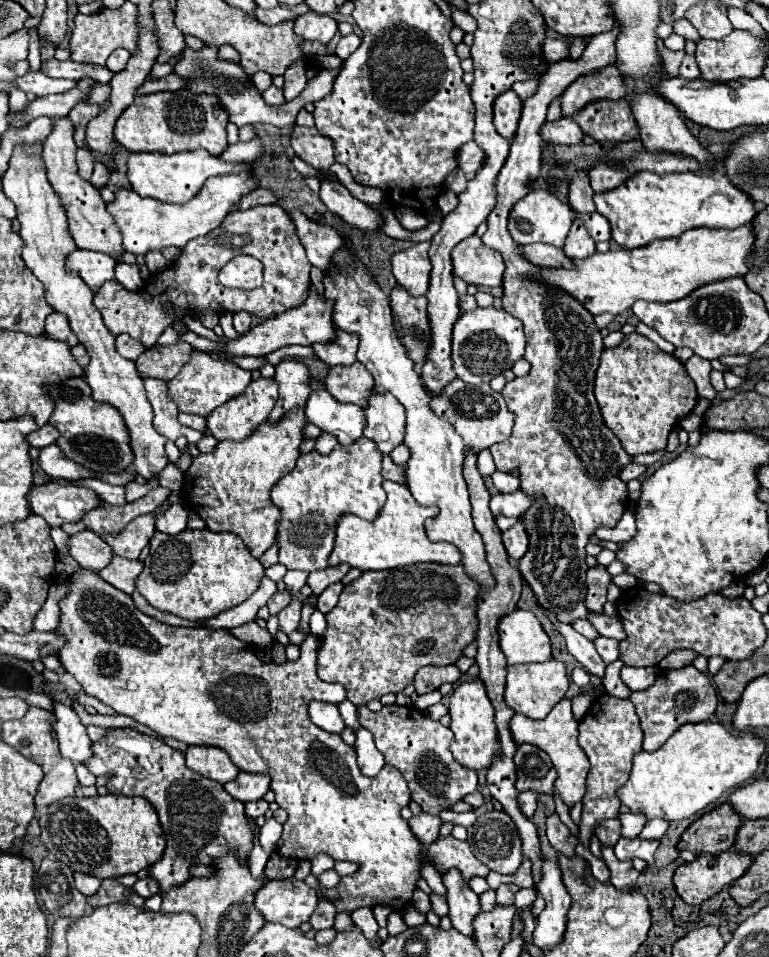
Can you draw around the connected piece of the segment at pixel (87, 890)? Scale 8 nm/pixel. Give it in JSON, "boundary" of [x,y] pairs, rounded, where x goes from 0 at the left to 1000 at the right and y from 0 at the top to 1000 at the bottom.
{"boundary":[[[96,912],[96,923],[99,923],[99,929],[104,933],[109,933],[112,937],[117,937],[117,935],[122,935],[127,931],[127,927],[130,927],[133,921],[125,918],[125,916],[120,916],[120,914],[114,914],[114,912]]]}

